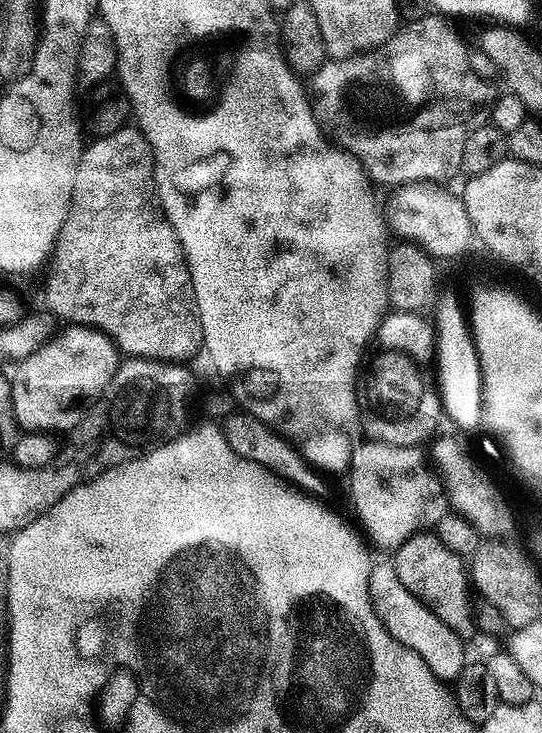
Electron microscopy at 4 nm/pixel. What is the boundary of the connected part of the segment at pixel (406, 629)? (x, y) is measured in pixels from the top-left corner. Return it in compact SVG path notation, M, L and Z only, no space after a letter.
M391 563L371 565L368 573L368 593L376 617L394 639L406 646L406 650L414 650L414 654L418 654L418 658L422 658L422 662L430 666L438 679L454 682L460 677L460 671L466 663L465 641L458 634L454 634L454 630L450 630L450 626L446 626L446 622L438 618L438 614L434 614L421 600L414 598L414 594L410 594L406 586L402 586L402 581L398 579Z

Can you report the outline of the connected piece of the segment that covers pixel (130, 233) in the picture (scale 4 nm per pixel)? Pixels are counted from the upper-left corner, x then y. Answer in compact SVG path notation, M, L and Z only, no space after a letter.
M125 126L109 134L93 139L93 144L83 149L80 154L80 165L76 167L76 180L72 183L72 209L68 213L62 230L56 237L52 254L46 261L44 272L44 300L47 311L56 317L57 321L67 322L72 326L87 326L104 332L116 343L117 349L125 357L141 360L163 360L165 362L188 362L191 356L201 355L204 346L202 322L198 318L194 290L190 282L190 270L184 257L182 246L178 242L178 234L164 217L164 210L158 203L158 197L152 178L152 151L142 135L139 127Z

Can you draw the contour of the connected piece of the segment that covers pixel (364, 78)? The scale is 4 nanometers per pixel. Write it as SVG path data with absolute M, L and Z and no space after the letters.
M426 14L421 20L411 21L407 26L401 27L386 43L373 51L361 52L359 56L351 56L345 60L325 59L321 68L317 72L313 72L310 77L312 113L319 121L321 129L345 152L349 152L364 167L369 180L377 185L399 186L425 182L448 182L444 180L448 180L452 175L460 172L462 149L466 147L466 138L470 138L470 134L474 134L474 130L478 130L478 126L489 123L494 99L493 85L489 81L478 78L478 74L474 74L474 70L470 70L469 45L464 45L463 38L447 22L449 23L447 19L441 18L439 15Z

